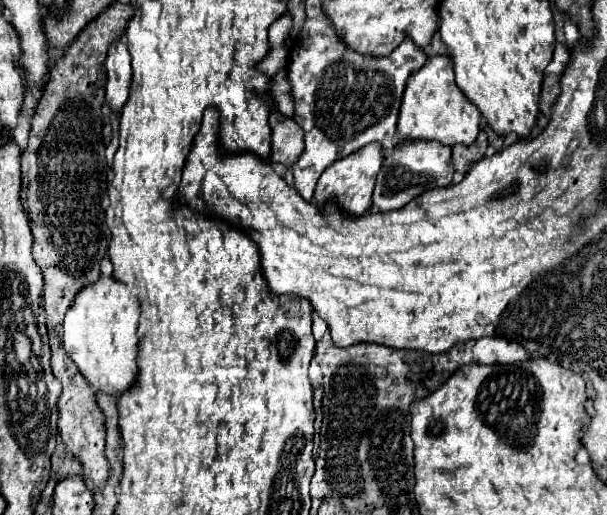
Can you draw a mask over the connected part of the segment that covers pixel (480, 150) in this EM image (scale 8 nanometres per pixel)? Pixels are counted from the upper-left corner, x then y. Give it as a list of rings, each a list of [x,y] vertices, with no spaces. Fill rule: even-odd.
[[[481,128],[477,140],[469,146],[453,146],[453,166],[457,172],[467,172],[471,164],[475,164],[477,160],[481,160],[485,156],[485,150],[487,150],[487,134],[485,130]]]

